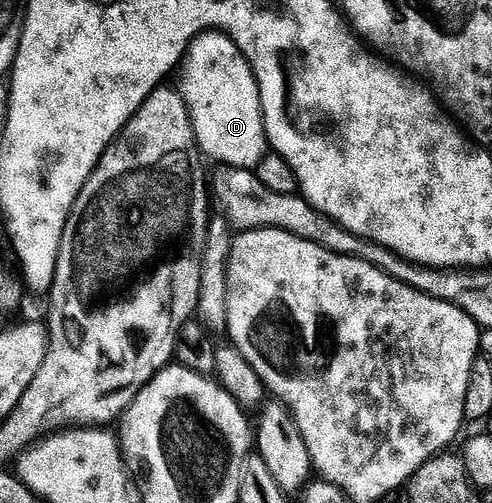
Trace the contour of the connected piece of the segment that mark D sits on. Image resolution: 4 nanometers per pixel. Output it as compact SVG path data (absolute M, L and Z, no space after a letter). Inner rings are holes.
M221 31L201 33L186 52L181 73L180 92L190 108L197 148L231 169L257 167L268 152L260 91L252 67L232 38Z

